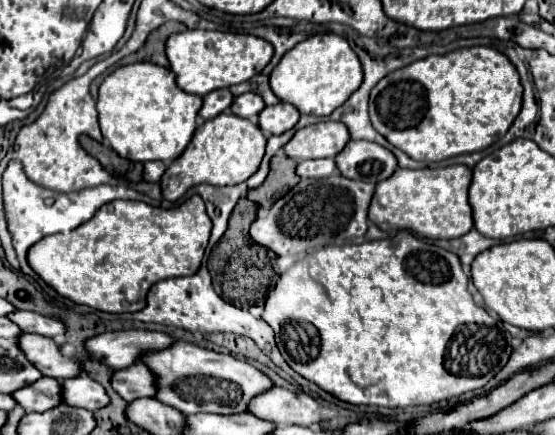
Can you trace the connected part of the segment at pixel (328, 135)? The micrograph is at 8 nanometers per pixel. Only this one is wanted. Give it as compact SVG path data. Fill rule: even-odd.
M321 121L303 129L297 129L295 135L283 145L287 157L295 161L335 157L343 145L347 145L347 129L335 121Z

